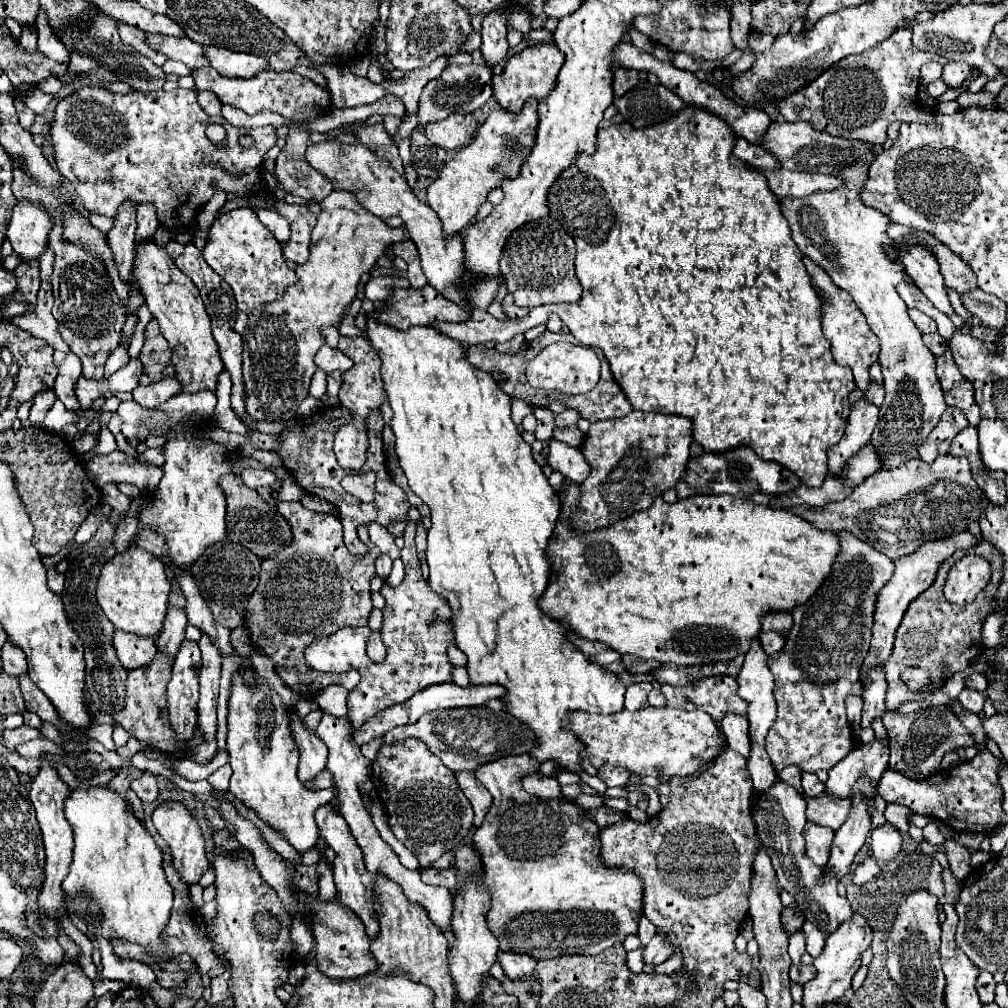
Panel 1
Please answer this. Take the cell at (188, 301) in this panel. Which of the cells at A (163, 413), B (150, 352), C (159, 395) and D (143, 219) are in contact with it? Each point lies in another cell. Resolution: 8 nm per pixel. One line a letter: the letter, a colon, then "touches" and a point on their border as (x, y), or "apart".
A: touches (199, 391)
B: touches (164, 338)
C: touches (178, 382)
D: touches (145, 243)

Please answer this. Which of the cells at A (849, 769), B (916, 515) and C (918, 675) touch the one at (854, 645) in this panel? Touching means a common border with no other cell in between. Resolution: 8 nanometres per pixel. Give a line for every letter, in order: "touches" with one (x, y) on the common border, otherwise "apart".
A: touches (842, 758)
B: touches (867, 543)
C: apart

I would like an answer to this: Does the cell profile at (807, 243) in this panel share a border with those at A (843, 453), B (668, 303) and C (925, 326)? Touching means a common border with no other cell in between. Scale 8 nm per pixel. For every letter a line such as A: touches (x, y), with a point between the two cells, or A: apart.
A: touches (875, 425)
B: touches (789, 230)
C: touches (913, 321)

